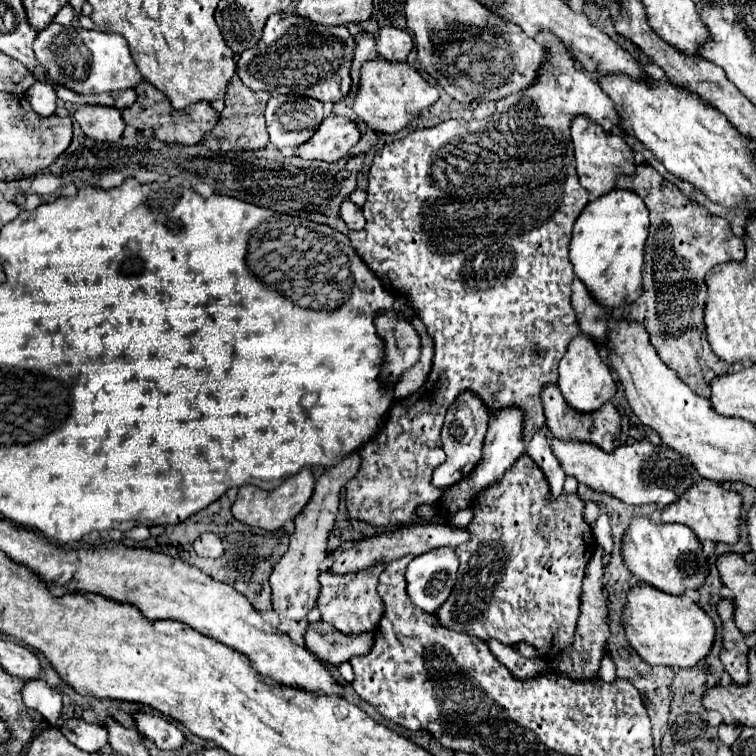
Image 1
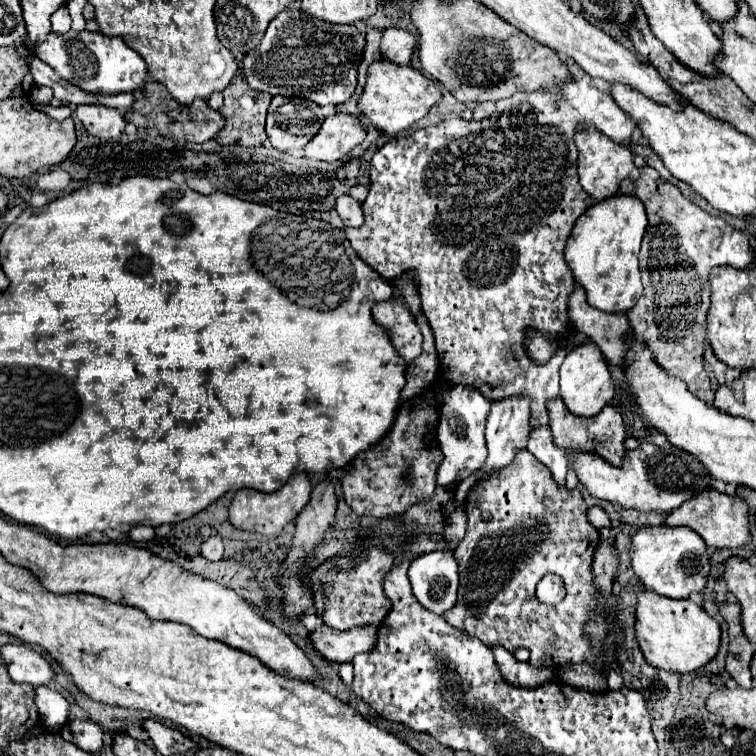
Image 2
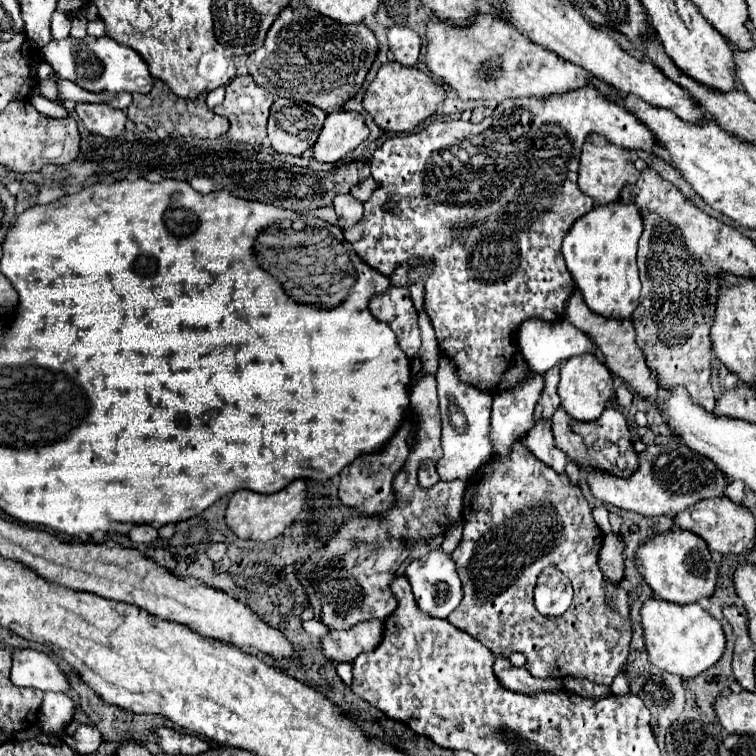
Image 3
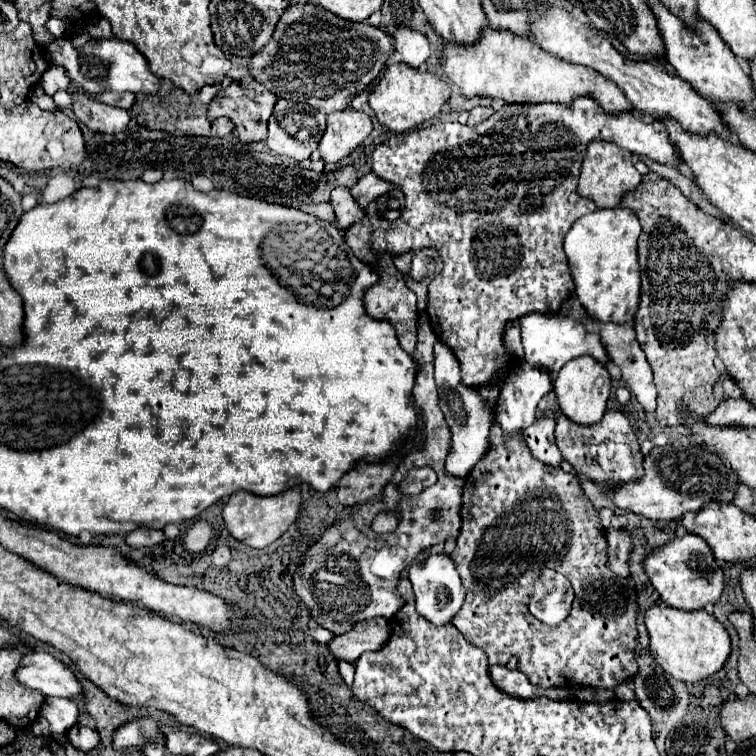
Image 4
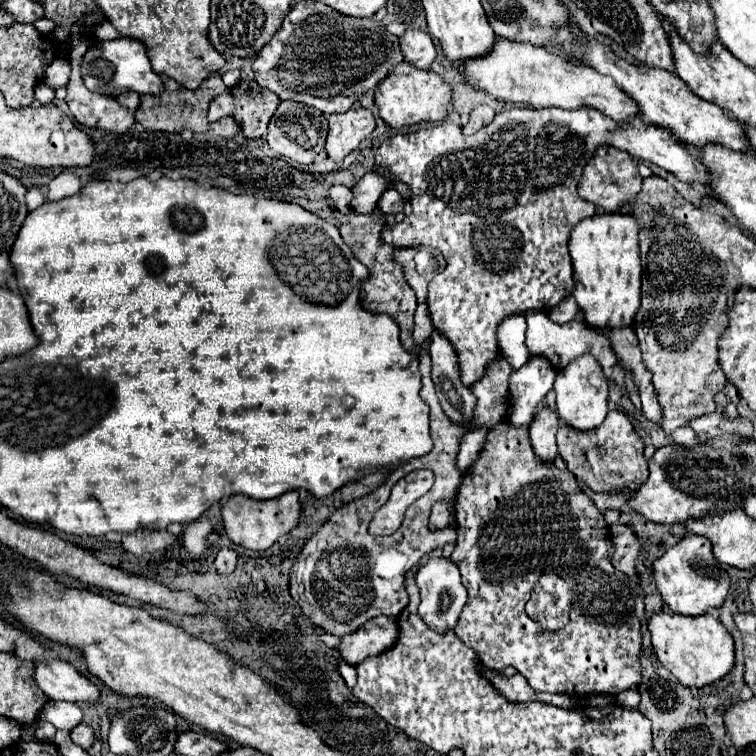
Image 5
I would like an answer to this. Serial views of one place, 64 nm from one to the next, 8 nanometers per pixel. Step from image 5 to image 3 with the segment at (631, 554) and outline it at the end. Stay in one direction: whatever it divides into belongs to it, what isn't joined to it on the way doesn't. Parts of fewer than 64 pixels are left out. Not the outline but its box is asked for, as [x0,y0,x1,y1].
[598,532,624,582]

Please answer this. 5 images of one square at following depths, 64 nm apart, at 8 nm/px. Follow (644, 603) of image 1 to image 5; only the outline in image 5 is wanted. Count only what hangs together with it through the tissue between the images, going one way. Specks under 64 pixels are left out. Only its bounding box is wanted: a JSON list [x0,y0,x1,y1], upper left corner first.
[648,612,734,688]

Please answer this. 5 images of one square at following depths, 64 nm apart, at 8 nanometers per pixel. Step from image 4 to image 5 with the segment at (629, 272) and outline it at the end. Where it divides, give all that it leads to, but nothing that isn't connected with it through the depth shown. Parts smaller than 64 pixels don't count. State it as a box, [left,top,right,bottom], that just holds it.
[570,214,640,332]

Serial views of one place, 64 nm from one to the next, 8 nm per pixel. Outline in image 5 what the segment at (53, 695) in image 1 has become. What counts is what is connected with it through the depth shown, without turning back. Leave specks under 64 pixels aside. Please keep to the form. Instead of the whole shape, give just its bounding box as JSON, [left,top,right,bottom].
[40,700,82,730]

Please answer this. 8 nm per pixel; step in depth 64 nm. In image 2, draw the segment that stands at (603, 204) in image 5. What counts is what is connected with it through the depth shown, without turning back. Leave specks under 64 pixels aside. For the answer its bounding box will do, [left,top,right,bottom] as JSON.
[576,128,638,200]

